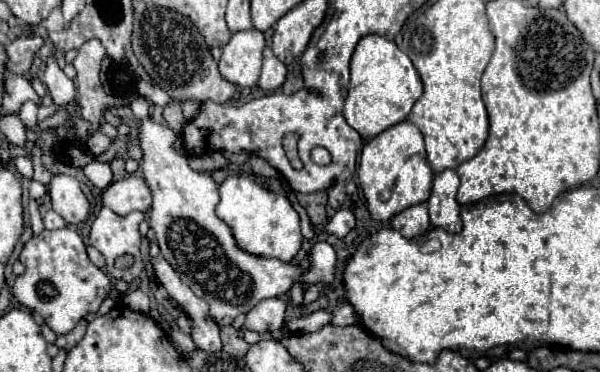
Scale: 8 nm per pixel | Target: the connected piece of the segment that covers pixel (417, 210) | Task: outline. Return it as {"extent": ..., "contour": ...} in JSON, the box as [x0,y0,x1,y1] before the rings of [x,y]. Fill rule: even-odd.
{"extent":[392,203,430,239],"contour":[[[426,203],[412,205],[412,207],[404,209],[402,213],[398,213],[392,219],[392,227],[398,229],[398,233],[402,233],[406,239],[412,239],[412,237],[418,237],[418,235],[426,233],[428,227],[430,227]]]}

